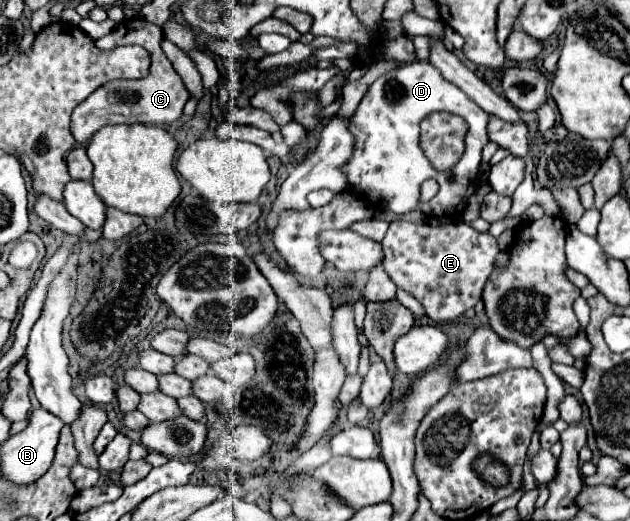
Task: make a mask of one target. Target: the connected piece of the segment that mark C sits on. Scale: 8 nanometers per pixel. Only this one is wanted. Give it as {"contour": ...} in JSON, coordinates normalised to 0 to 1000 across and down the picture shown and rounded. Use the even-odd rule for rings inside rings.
{"contour":[[[211,33],[192,40],[173,67],[151,79],[157,94],[179,94],[186,86],[224,86],[240,102],[240,132],[227,152],[186,152],[151,171],[129,202],[113,217],[113,253],[122,274],[137,276],[163,244],[183,236],[233,236],[233,240],[265,240],[287,225],[290,205],[300,190],[300,179],[290,167],[287,148],[281,148],[265,106],[256,94],[259,56],[230,40],[227,33]],[[192,60],[202,60],[192,71]]]}

